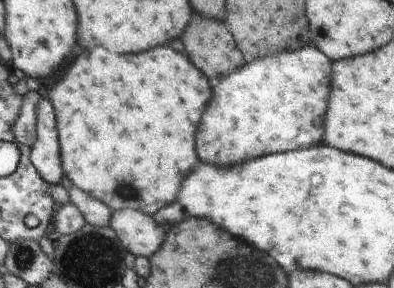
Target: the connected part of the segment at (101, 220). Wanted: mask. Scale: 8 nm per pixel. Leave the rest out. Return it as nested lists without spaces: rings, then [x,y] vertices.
[[[72,186],[68,191],[68,202],[74,204],[85,219],[86,224],[99,228],[108,228],[111,220],[111,209],[99,199]]]

